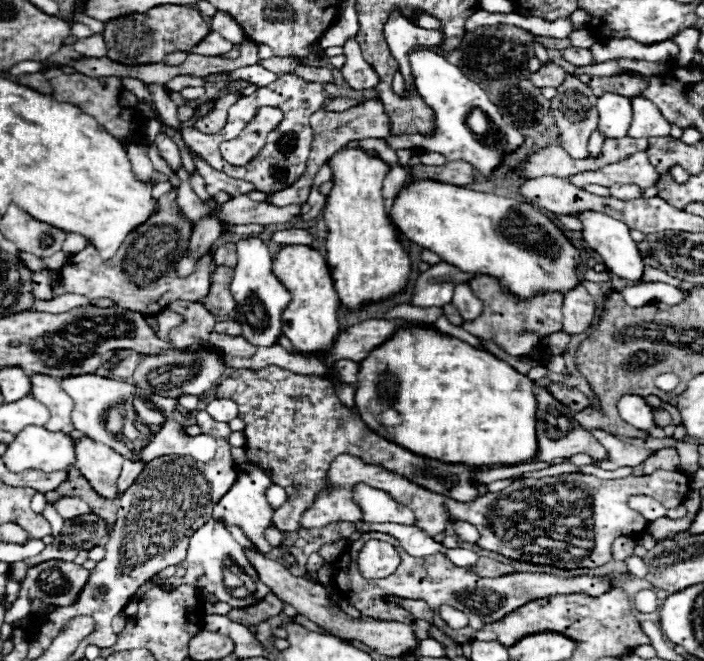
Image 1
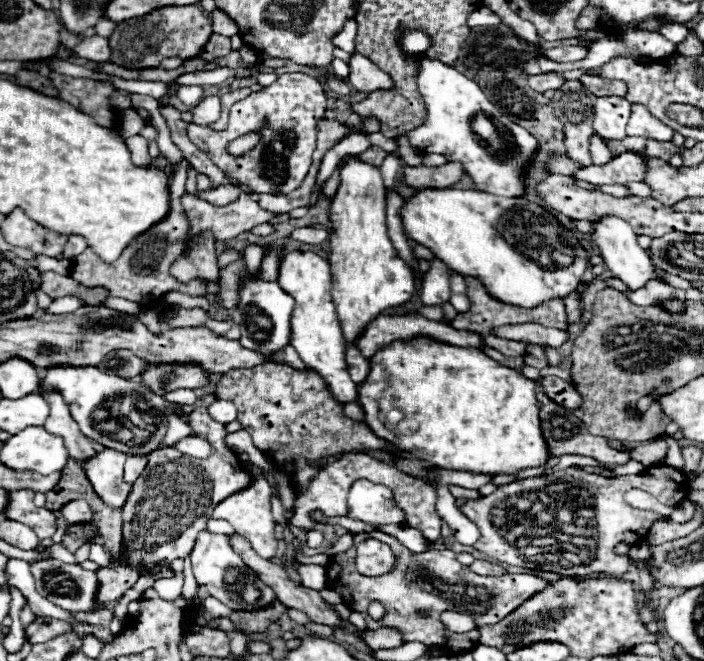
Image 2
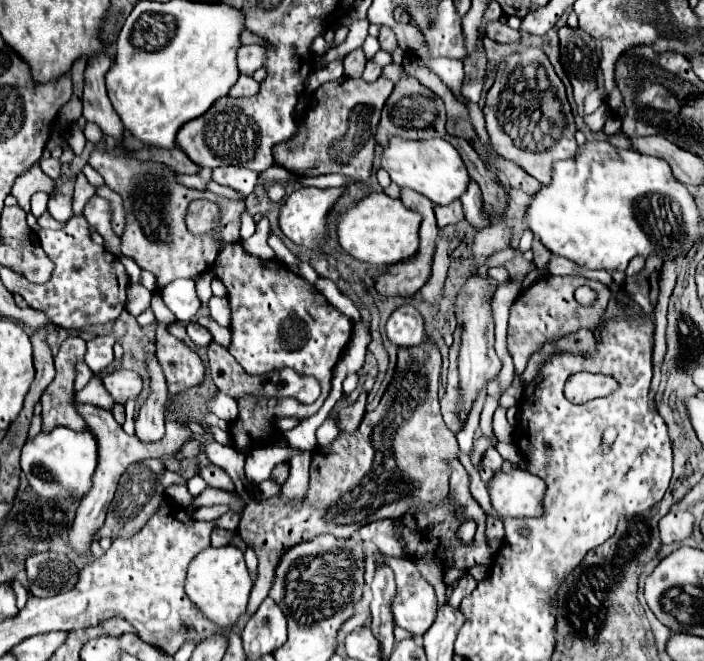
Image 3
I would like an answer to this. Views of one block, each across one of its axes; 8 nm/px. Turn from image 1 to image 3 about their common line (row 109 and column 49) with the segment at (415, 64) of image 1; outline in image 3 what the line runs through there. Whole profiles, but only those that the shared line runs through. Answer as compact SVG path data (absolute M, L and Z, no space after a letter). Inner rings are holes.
M56 426L52 432L40 432L28 440L22 448L22 472L26 474L34 492L42 498L78 496L82 498L90 490L90 478L96 466L96 442L88 430L74 432L64 426ZM44 474L50 474L50 480Z

